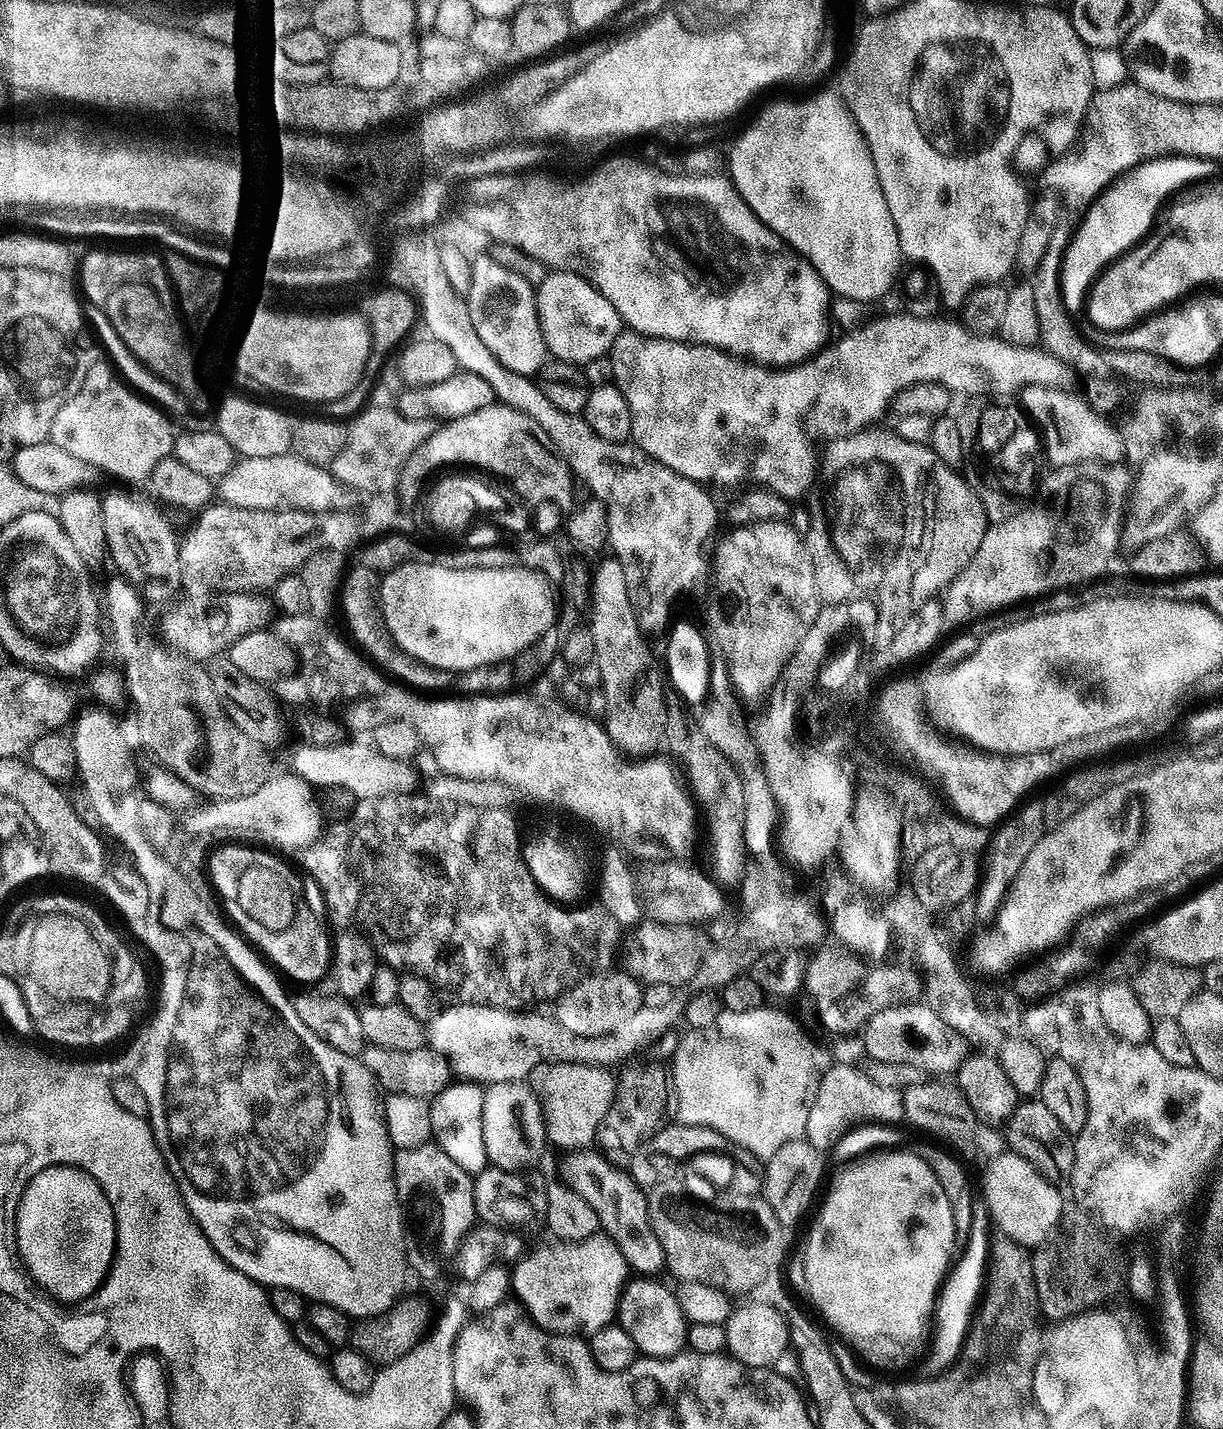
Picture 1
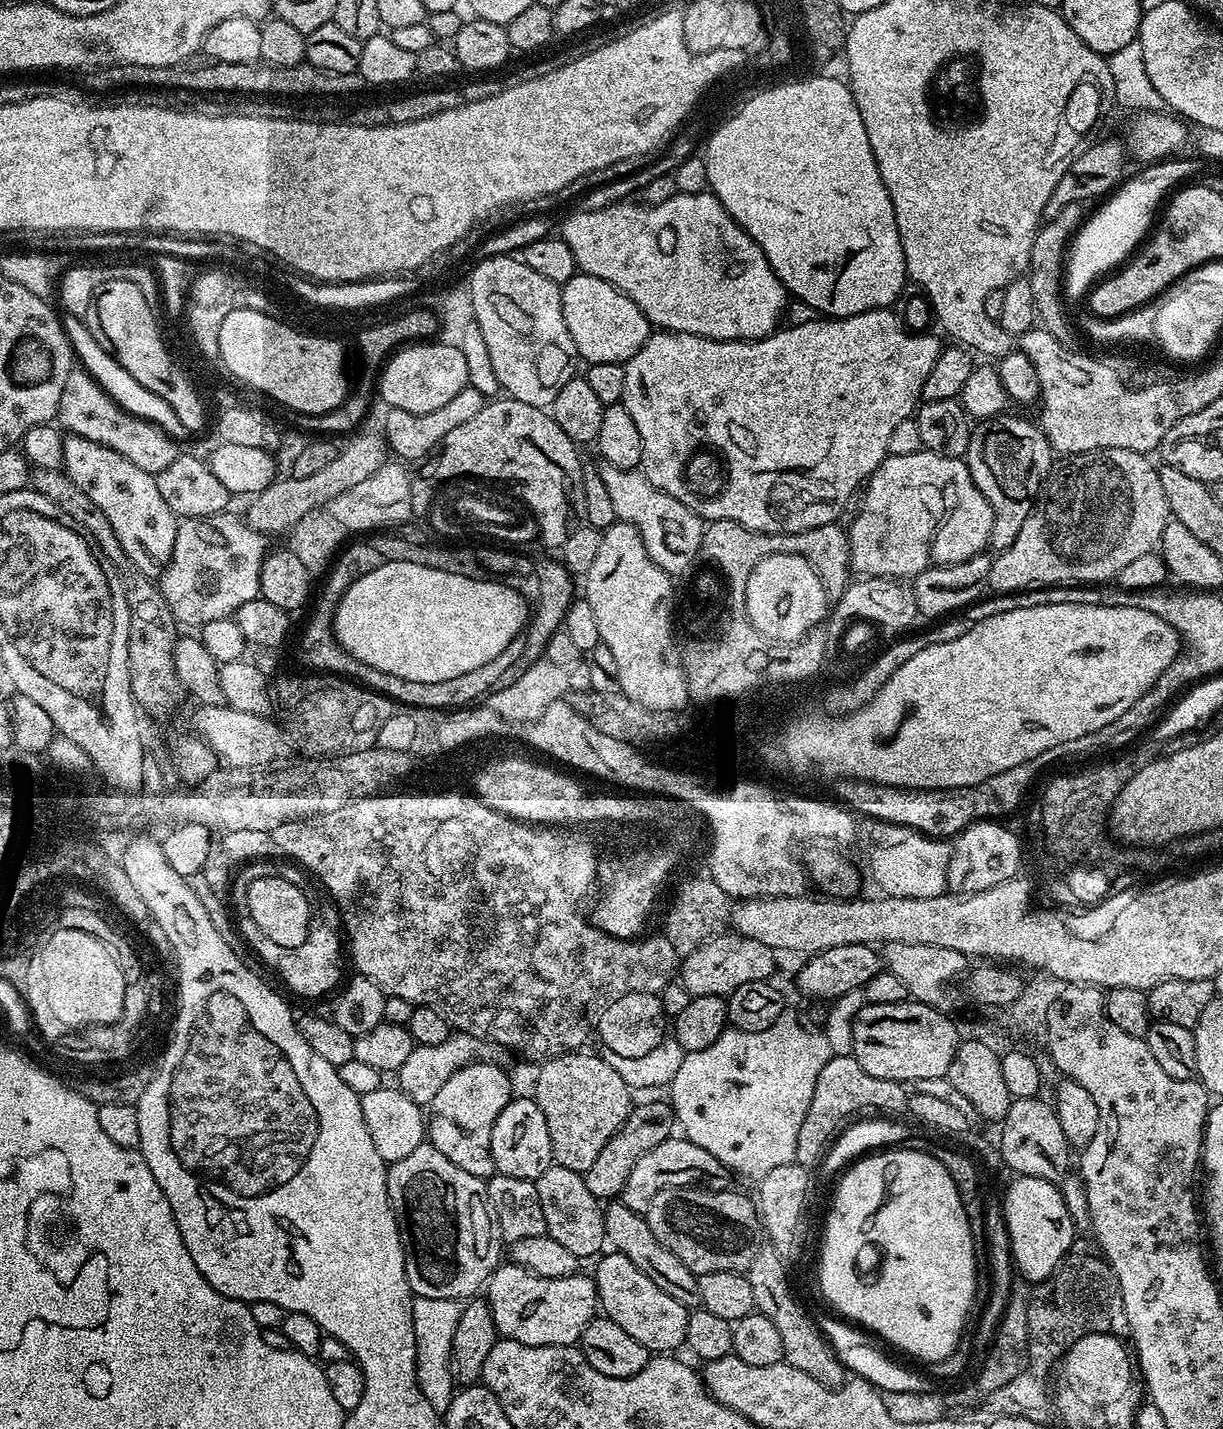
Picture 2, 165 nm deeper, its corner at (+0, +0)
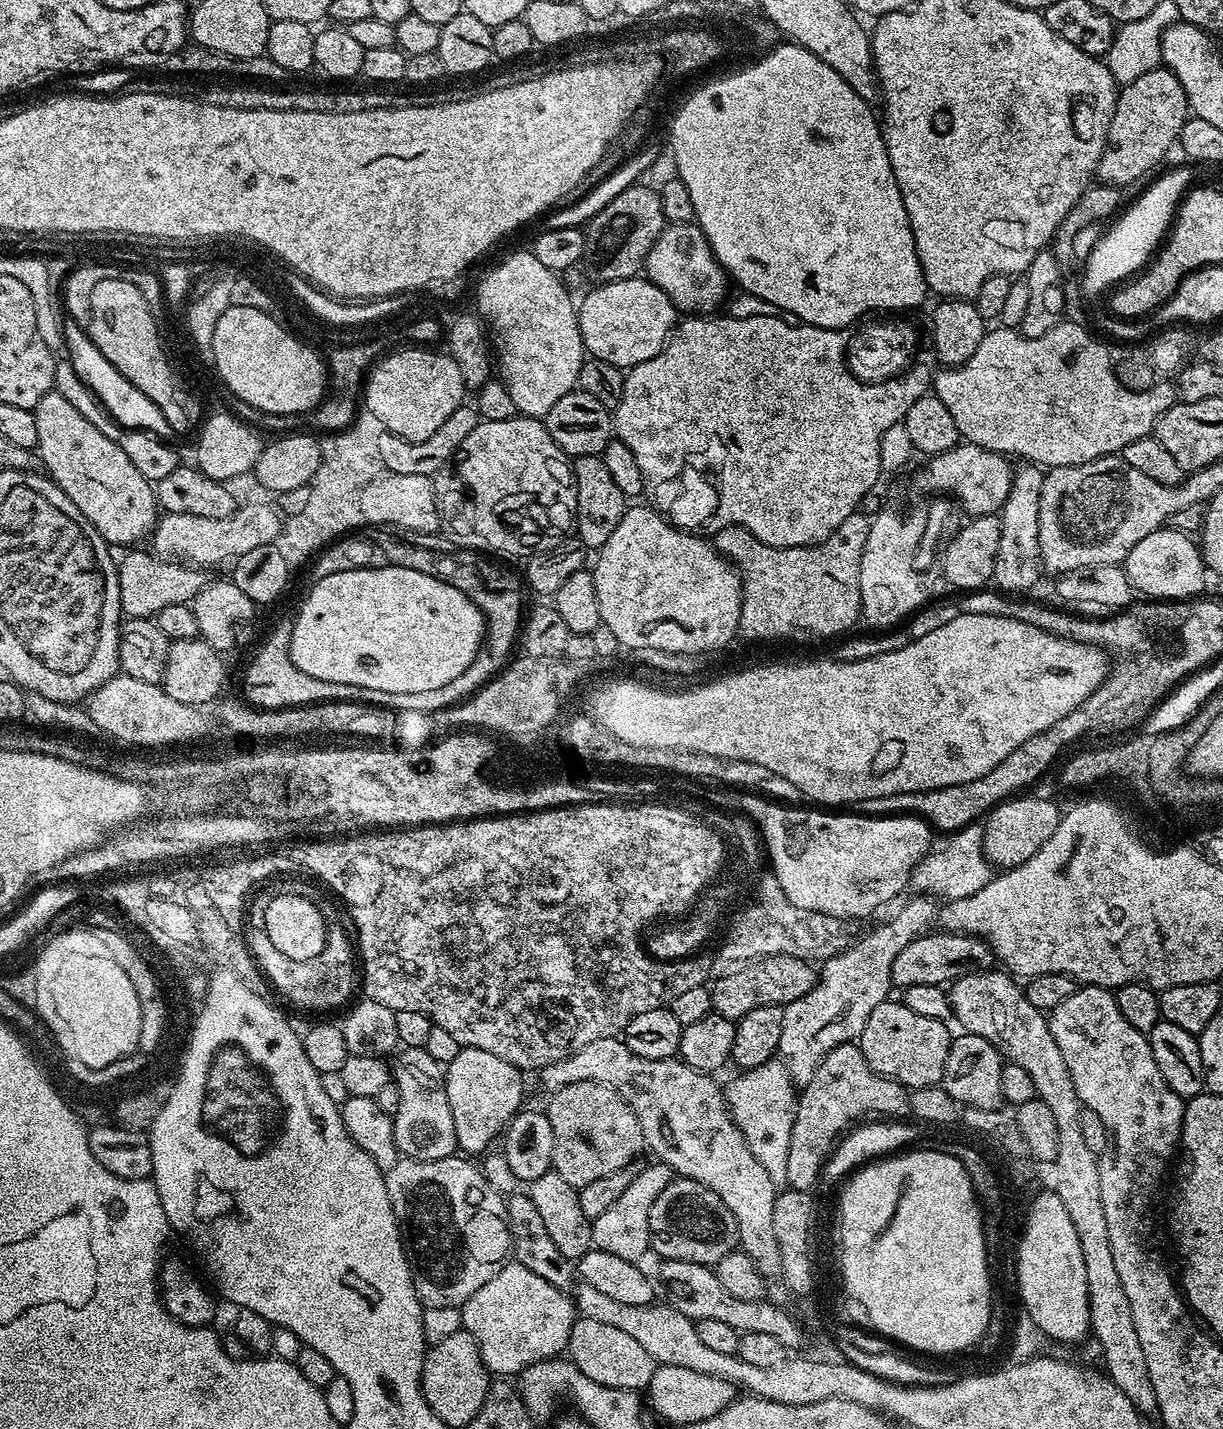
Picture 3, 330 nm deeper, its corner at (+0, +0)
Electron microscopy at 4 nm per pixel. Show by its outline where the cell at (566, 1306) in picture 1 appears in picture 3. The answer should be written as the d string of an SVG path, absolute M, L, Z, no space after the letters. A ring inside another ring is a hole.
M509 1262L486 1286L478 1286L460 1308L463 1331L474 1334L482 1362L496 1378L516 1378L534 1362L559 1357L567 1349L570 1330L578 1319L573 1297L559 1292L546 1278Z

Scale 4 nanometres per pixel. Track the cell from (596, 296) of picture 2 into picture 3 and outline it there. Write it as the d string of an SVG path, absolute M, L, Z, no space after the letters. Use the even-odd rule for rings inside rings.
M635 275L629 280L597 283L592 287L596 288L590 289L578 304L580 333L588 356L627 370L662 351L678 323L678 309L653 280Z

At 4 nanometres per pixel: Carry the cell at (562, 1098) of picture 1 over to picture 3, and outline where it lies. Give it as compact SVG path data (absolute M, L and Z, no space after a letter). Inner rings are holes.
M579 1080L551 1093L550 1099L552 1101L546 1105L546 1111L550 1118L550 1130L554 1130L552 1168L577 1190L585 1188L590 1182L598 1182L598 1178L606 1178L606 1174L622 1170L637 1159L640 1151L645 1151L642 1126L634 1110L630 1110L628 1103L608 1084Z

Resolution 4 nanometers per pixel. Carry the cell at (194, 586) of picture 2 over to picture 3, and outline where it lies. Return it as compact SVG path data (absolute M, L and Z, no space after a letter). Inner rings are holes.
M128 550L124 557L118 560L118 590L120 591L120 610L125 617L142 616L155 617L162 606L174 606L175 604L188 604L201 595L200 572L196 566L189 566L178 560L165 560L157 558L151 551L136 552L140 550Z

